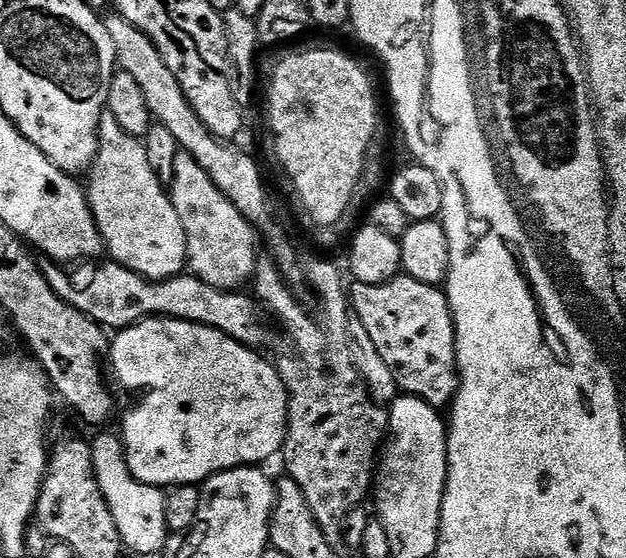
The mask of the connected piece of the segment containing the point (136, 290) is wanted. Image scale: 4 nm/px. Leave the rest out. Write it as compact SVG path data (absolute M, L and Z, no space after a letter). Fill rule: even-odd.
M40 256L38 262L41 275L45 275L45 283L53 287L56 295L77 311L98 321L107 331L127 329L147 317L172 317L213 327L235 341L240 341L242 345L260 347L271 337L272 322L258 300L249 295L246 297L246 292L243 291L209 287L209 283L194 275L180 275L167 281L151 281L148 277L129 271L129 267L107 259L104 260L103 269L95 273L95 285L74 285L60 262L44 256Z

